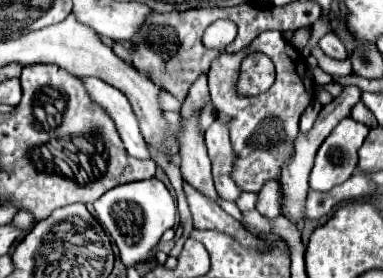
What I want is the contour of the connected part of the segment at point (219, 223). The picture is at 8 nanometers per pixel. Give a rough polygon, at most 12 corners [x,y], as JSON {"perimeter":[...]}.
{"perimeter":[[184,187],[196,229],[216,229],[246,247],[262,247],[240,221]]}

